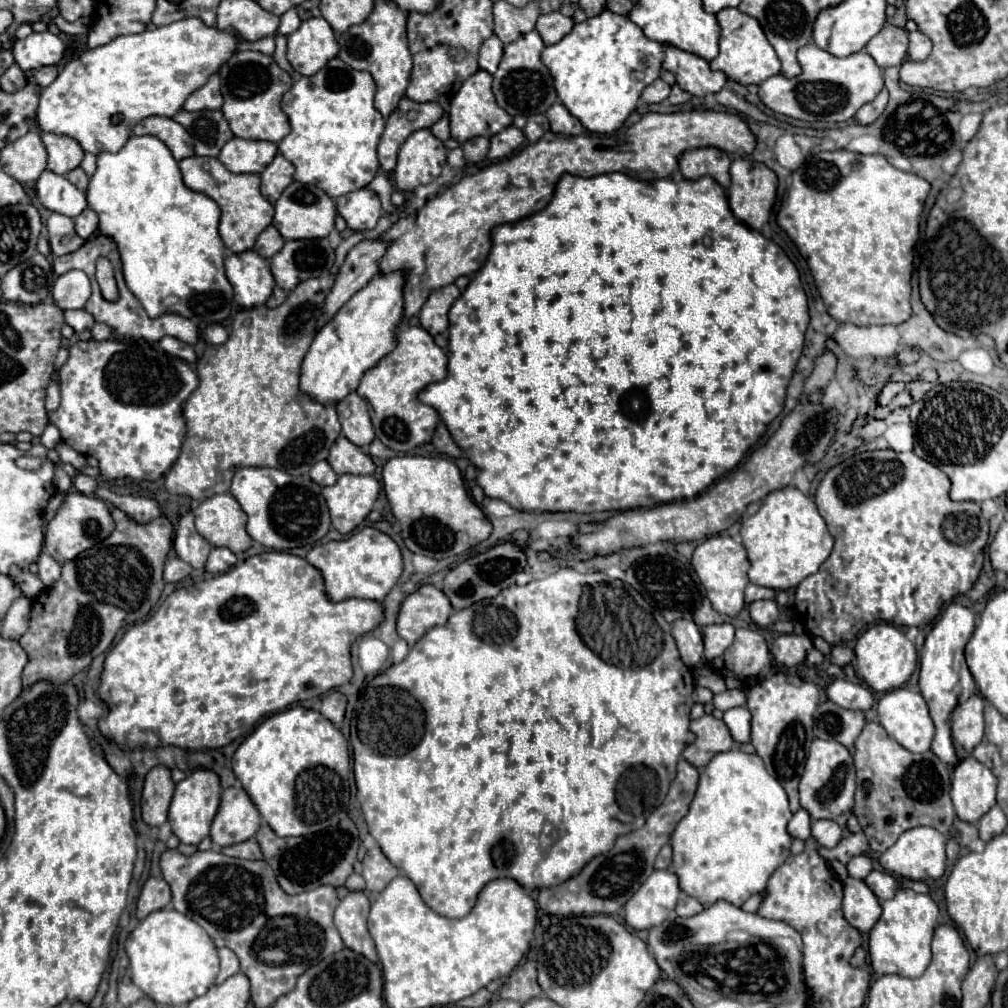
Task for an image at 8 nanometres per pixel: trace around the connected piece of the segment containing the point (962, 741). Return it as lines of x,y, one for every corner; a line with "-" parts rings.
971,695
965,703
957,705
951,715
953,743
965,751
973,751
983,739
983,707
981,695

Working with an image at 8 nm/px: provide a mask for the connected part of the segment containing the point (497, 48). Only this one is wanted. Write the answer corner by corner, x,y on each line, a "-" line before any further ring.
493,35
493,37
489,37
481,45
481,51
479,51
479,67
485,69
485,71
489,71
489,73
495,73
501,57
503,57
503,43

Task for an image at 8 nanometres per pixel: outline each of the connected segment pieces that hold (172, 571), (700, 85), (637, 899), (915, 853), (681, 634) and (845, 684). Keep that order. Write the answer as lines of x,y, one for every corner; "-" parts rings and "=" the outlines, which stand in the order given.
173,555
173,557
169,557
167,563
165,563
163,579
169,581
169,583
177,583
177,581
185,579
189,573
191,573
191,567
189,567
185,561
181,561
179,557
=
665,45
663,69
671,71
677,79
677,85
691,95
705,97
707,93
717,93
727,83
727,77
721,71
713,71
705,59
699,55
687,53
673,45
=
653,871
639,891
625,903
625,923
635,931
661,925
675,909
679,881
671,871
=
913,827
901,835
901,839
881,855
879,863
883,869
897,877
907,877
913,881
923,881
923,879
939,879
945,873
945,843
947,837
939,833
933,827
=
677,619
673,623
673,637
677,641
681,659
687,667
693,667
703,657
703,639
699,627
691,619
=
833,679
827,687
827,697
829,697
829,701
833,701
845,709
869,711
873,705
871,691
865,685
851,683
847,679

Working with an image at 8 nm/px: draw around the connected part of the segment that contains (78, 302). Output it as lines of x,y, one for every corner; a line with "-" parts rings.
67,271
53,283
53,299
65,309
83,309
91,297
91,283
83,271

